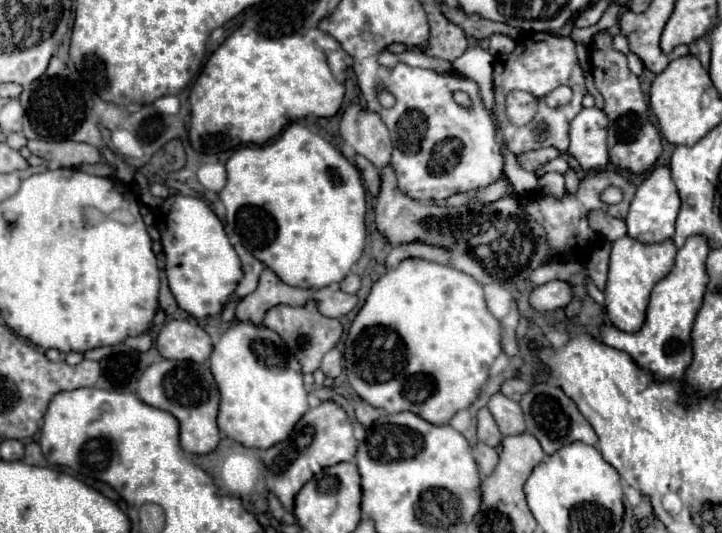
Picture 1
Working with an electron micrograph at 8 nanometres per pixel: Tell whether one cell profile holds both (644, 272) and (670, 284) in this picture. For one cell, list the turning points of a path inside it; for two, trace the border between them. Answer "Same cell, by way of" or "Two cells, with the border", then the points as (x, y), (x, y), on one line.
Two cells, with the border (606, 320), (620, 328), (620, 330), (624, 330), (624, 332), (639, 330), (645, 320), (646, 308), (649, 304), (652, 288), (673, 268), (677, 249)

